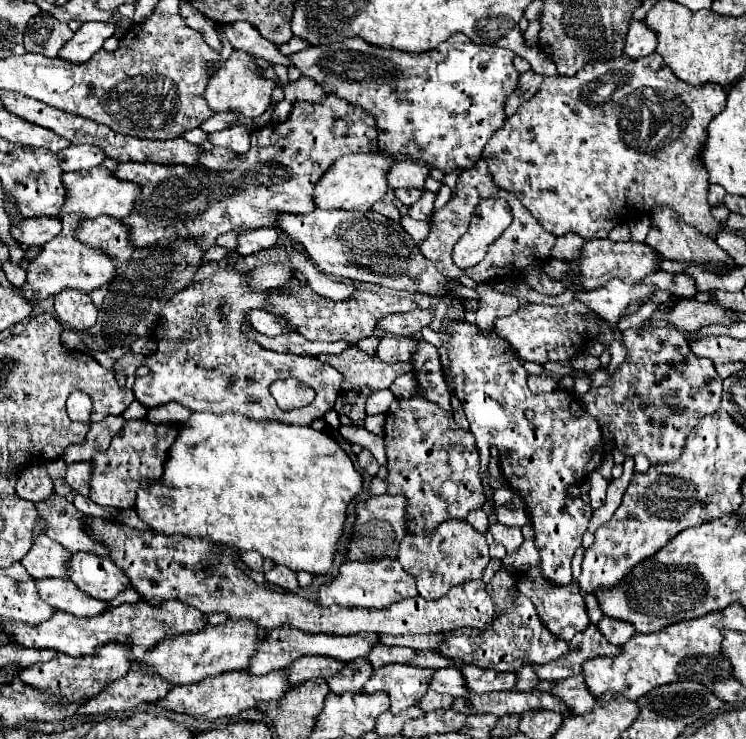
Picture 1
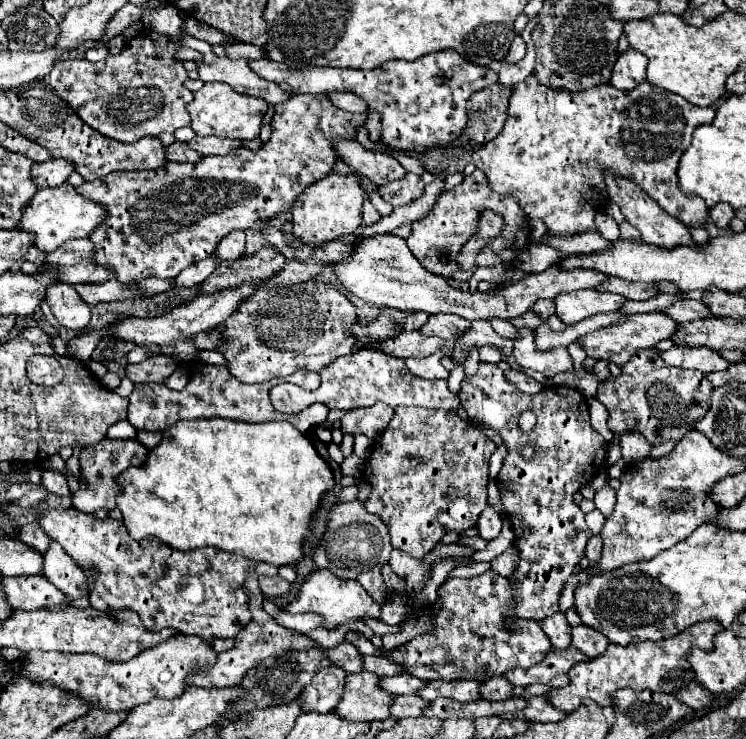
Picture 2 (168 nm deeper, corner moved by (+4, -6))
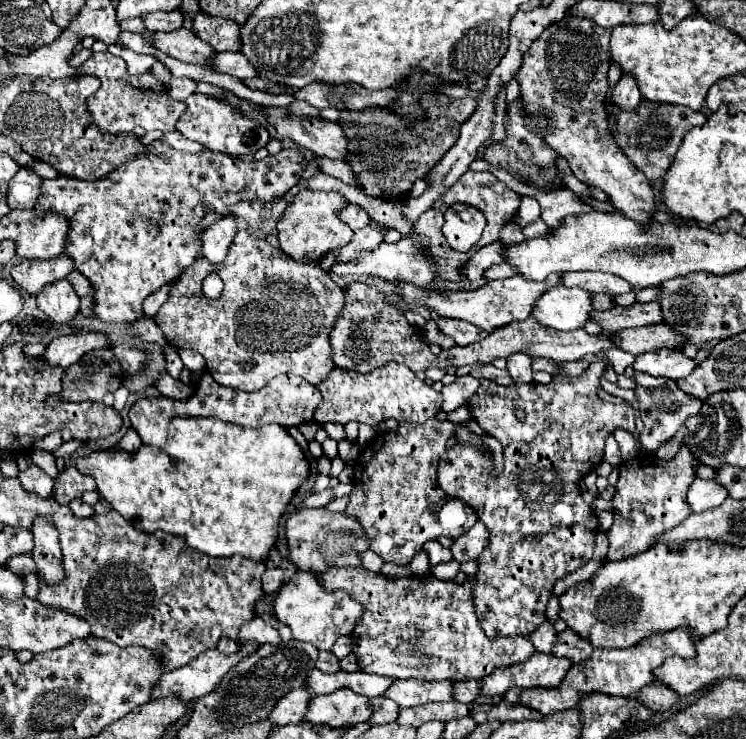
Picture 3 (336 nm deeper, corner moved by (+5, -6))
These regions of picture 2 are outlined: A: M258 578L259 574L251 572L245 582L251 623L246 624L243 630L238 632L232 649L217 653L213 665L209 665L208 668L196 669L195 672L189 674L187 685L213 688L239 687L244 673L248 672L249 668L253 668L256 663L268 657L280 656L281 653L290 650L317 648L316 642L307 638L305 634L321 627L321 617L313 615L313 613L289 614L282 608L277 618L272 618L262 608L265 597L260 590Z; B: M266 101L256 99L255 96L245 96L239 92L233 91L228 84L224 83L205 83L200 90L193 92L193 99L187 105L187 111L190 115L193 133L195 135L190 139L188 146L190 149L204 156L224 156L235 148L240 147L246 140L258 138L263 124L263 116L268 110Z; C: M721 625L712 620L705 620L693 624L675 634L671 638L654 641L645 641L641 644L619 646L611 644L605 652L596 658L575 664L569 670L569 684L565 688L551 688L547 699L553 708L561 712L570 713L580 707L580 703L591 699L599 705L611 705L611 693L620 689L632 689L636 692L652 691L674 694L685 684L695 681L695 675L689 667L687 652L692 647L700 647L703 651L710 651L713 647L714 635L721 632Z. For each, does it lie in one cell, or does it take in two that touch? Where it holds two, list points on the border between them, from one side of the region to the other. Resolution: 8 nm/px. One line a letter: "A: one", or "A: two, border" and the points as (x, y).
A: two, border (274, 620), (289, 628), (304, 635)
B: two, border (195, 135), (216, 135), (241, 142)
C: one

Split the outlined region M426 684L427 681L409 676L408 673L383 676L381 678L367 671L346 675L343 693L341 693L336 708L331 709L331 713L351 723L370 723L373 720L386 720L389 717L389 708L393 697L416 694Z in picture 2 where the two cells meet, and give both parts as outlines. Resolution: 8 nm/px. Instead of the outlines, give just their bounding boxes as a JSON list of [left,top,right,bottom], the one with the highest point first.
[[331,671,393,723],[377,673,427,697]]

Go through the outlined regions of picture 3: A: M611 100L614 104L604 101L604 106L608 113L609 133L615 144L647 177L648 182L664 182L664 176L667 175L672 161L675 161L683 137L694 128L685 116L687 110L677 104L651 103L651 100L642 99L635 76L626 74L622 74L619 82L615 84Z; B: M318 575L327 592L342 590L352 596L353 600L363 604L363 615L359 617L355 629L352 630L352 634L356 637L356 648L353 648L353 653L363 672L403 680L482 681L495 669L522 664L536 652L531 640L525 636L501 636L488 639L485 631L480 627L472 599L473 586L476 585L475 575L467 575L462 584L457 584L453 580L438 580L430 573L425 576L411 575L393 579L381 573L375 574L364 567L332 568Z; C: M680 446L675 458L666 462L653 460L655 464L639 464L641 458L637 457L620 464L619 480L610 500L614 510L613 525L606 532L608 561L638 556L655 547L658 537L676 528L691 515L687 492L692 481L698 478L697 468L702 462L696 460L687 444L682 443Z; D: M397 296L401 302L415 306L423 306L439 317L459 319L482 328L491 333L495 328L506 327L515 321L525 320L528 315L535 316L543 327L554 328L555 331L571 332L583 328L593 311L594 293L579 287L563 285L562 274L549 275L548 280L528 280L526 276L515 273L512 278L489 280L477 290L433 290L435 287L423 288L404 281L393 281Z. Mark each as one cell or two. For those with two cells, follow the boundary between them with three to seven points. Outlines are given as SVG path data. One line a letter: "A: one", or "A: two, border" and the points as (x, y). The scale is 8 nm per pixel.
A: two, border (641, 98), (632, 110), (624, 110), (614, 104)
B: one
C: one
D: two, border (562, 285), (554, 285), (548, 288), (534, 303), (531, 310), (532, 314)

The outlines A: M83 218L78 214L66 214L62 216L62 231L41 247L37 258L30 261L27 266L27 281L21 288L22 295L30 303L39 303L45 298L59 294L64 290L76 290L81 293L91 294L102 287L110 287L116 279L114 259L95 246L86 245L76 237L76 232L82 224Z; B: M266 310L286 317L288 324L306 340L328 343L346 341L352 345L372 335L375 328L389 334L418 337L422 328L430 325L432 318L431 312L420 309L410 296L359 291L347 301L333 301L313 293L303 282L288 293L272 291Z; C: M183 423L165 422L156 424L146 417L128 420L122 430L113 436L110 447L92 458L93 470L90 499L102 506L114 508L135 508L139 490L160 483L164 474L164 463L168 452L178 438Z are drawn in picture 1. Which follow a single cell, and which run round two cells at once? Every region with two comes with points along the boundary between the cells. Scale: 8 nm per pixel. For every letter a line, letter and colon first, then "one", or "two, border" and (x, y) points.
A: one
B: two, border (418, 308), (386, 313), (375, 324), (376, 327)
C: one

